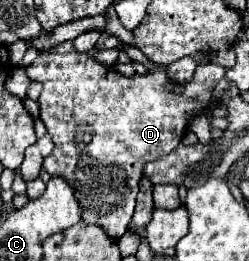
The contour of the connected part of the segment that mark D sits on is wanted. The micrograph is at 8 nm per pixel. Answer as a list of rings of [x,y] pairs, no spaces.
[[[71,52],[71,54],[39,54],[31,66],[25,68],[29,80],[37,80],[43,84],[43,92],[39,96],[41,106],[41,120],[45,122],[47,130],[53,136],[55,148],[45,158],[43,168],[51,176],[65,176],[67,182],[75,188],[75,196],[83,210],[83,220],[89,224],[99,224],[111,238],[123,236],[127,232],[133,210],[135,210],[135,196],[139,192],[139,178],[143,176],[143,166],[159,156],[165,156],[177,148],[187,130],[189,118],[197,114],[211,112],[217,108],[225,92],[229,90],[229,80],[225,78],[227,68],[219,64],[199,64],[191,82],[175,82],[167,76],[163,66],[155,66],[147,70],[145,76],[133,74],[131,78],[119,74],[115,68],[99,64],[97,60]]]

